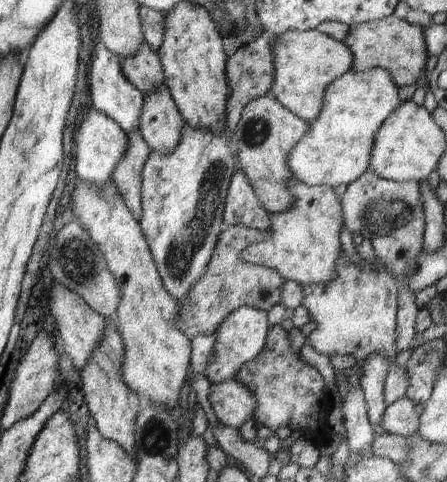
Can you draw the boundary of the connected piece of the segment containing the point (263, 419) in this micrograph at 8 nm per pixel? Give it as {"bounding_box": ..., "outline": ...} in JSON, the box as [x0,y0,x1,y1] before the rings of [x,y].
{"bounding_box":[235,325,333,445],"outline":[[[281,325],[270,326],[265,346],[252,361],[240,366],[235,380],[256,398],[253,415],[257,425],[267,426],[274,433],[280,426],[289,426],[293,432],[301,430],[301,436],[324,445],[333,434],[328,423],[331,398],[324,390],[324,378],[315,367],[303,361],[300,353],[293,351],[288,336]]]}

